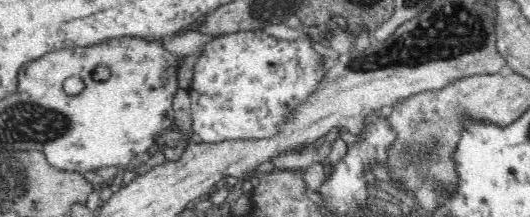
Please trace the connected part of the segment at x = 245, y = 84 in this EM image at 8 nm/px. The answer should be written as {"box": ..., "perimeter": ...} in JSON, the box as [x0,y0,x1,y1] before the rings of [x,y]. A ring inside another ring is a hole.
{"box":[189,30,330,143],"perimeter":[[[262,30],[237,31],[217,36],[201,47],[193,68],[189,87],[192,129],[202,141],[223,143],[225,139],[267,139],[279,133],[279,125],[289,113],[307,101],[319,81],[325,77],[330,61],[313,48],[311,38],[285,40],[269,36]]]}

